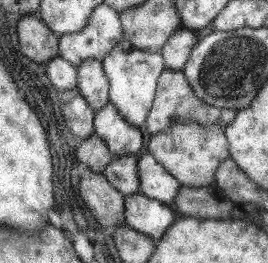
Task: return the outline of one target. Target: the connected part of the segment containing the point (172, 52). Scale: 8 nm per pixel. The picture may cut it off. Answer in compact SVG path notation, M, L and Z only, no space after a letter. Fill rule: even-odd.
M179 29L168 41L164 43L160 54L164 58L166 68L169 70L183 71L189 54L195 45L195 35L191 30Z

